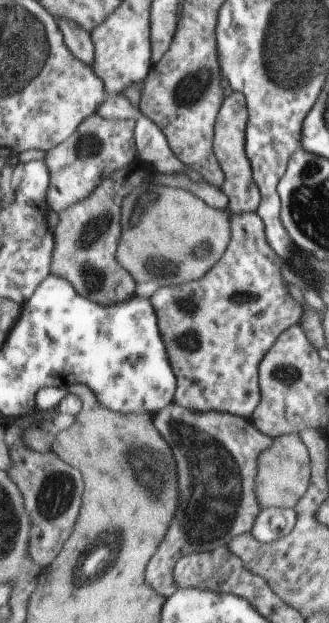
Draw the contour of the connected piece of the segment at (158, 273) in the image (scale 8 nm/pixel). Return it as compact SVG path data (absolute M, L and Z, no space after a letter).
M143 183L122 201L121 238L115 253L116 260L136 283L144 283L144 286L148 286L148 282L156 282L160 287L196 282L209 274L228 250L232 238L231 217L232 212L228 208L217 210L186 190Z

